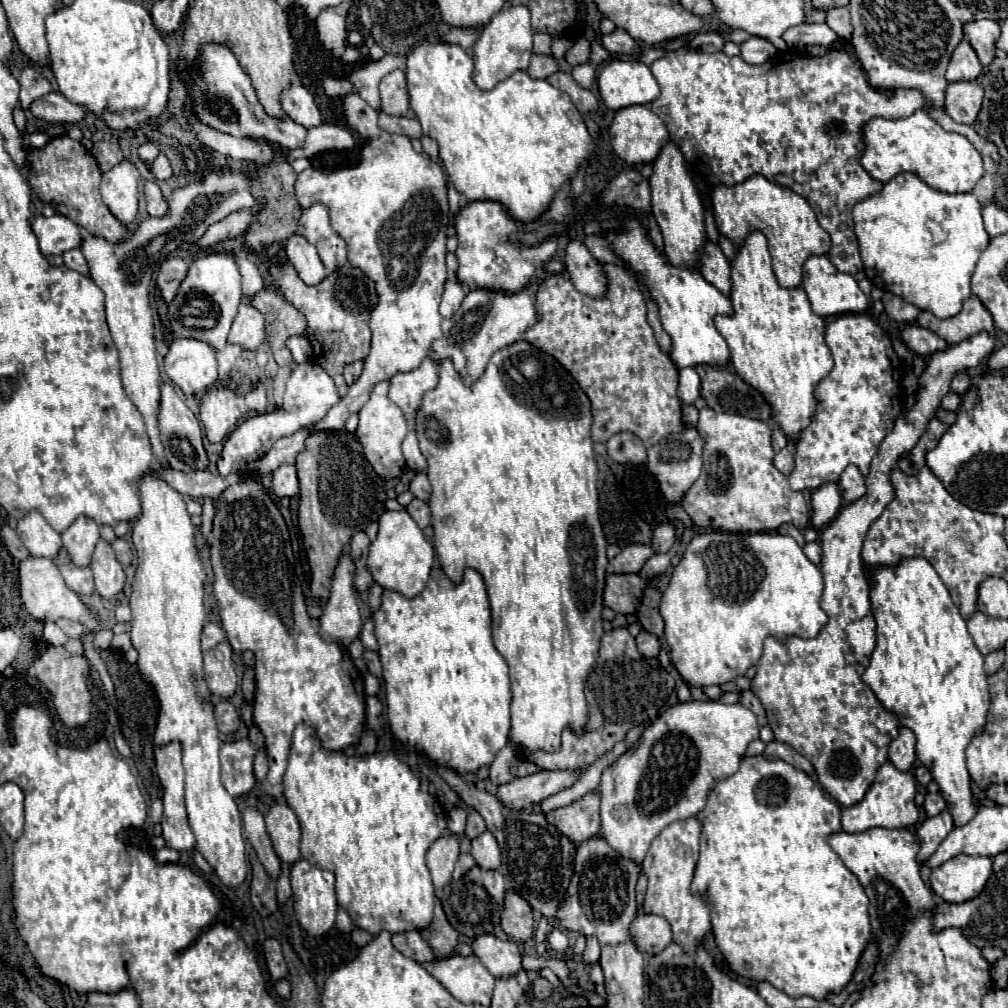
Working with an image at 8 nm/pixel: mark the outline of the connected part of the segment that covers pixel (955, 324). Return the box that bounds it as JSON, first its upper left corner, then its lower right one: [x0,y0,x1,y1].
[916,297,994,345]

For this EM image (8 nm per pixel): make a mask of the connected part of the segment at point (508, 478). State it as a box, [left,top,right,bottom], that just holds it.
[414,341,606,753]

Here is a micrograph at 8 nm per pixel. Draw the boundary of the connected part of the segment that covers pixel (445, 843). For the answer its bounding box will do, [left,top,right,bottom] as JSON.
[426,835,460,889]

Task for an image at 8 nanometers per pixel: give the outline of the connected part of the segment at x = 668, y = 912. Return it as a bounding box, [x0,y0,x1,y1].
[642,817,710,953]

